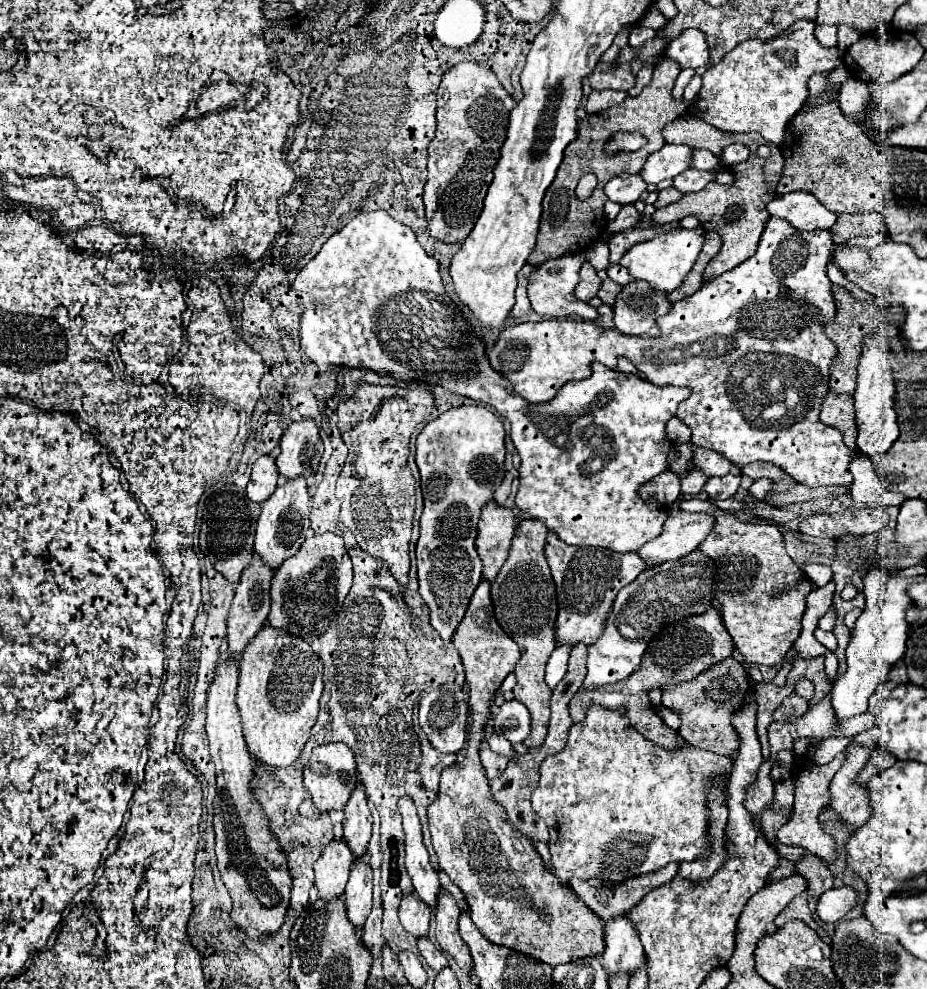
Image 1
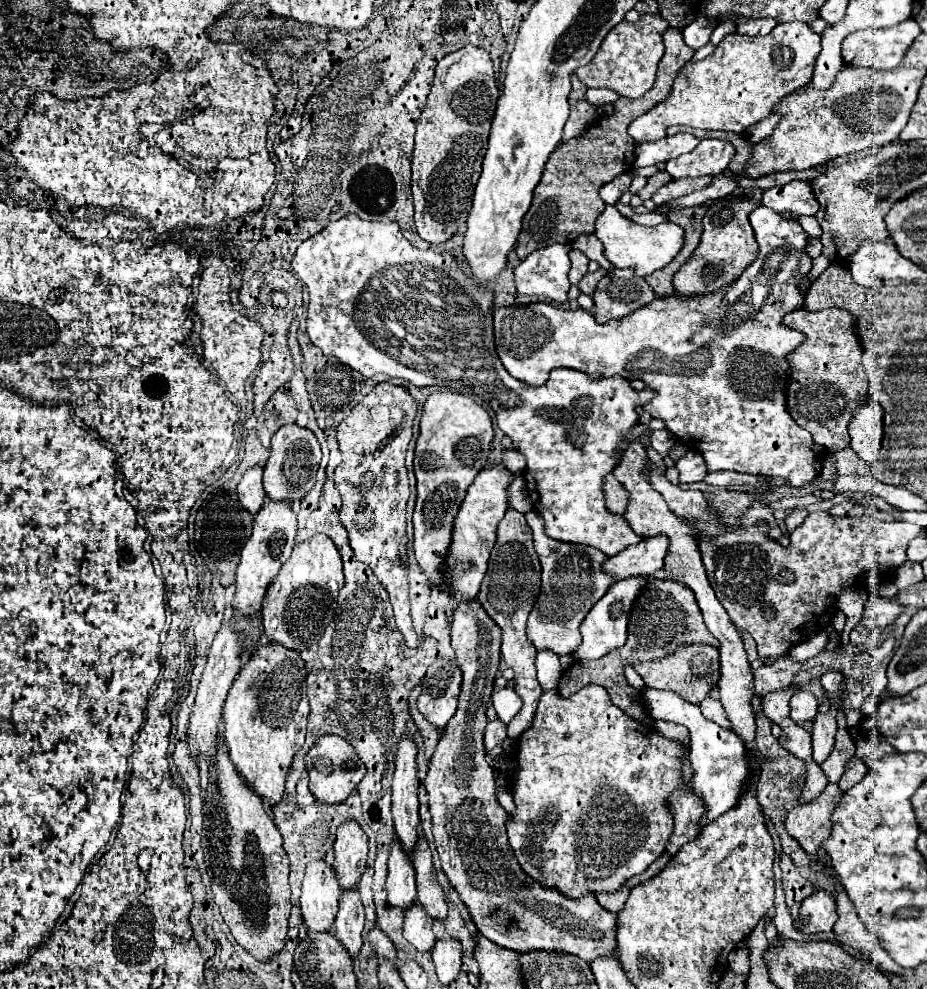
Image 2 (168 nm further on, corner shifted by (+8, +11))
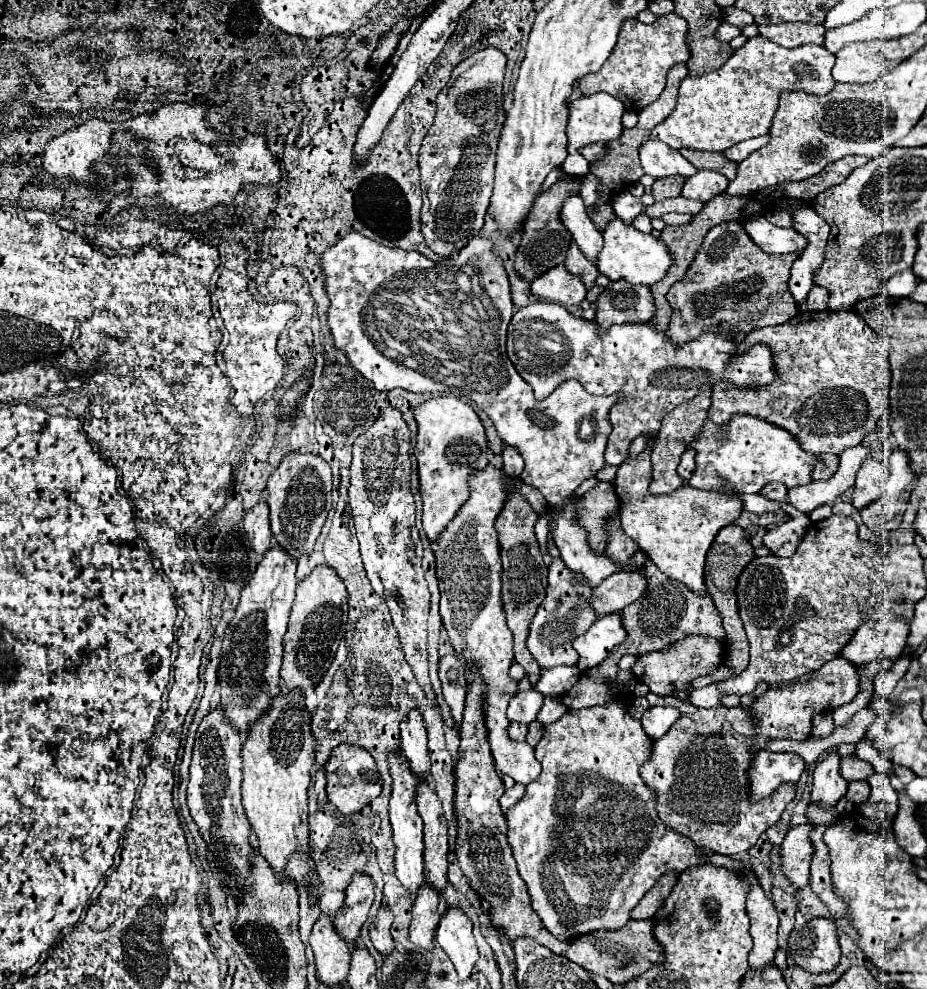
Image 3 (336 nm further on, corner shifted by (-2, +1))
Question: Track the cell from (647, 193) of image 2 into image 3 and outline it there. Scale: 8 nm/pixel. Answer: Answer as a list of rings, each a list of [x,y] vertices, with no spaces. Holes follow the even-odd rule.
[[[666,176],[666,178],[658,178],[658,180],[652,184],[652,196],[654,196],[654,200],[664,200],[664,198],[680,196],[684,180],[686,180],[684,176]]]

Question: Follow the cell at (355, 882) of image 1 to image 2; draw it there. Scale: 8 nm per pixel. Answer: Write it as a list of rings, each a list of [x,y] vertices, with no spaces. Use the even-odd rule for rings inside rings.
[[[358,888],[344,890],[340,896],[340,910],[334,924],[338,940],[354,960],[362,948],[362,930],[364,930],[364,906],[360,902]]]

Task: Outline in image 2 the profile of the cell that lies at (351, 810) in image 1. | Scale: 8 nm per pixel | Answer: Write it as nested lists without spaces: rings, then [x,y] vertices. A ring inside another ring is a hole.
[[[344,822],[338,828],[338,838],[334,842],[334,858],[334,872],[338,874],[340,888],[356,888],[368,858],[368,838],[356,822]]]

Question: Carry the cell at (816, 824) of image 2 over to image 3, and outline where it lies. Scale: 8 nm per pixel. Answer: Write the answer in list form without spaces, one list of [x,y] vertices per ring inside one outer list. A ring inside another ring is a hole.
[[[798,824],[790,826],[784,842],[782,842],[782,866],[790,882],[798,888],[808,886],[810,880],[810,862],[814,854],[814,844],[810,834],[814,832],[814,824]]]

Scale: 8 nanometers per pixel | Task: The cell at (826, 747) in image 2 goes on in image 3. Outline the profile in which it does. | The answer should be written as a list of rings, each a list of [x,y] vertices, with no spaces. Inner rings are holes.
[[[828,752],[828,756],[818,762],[814,770],[814,788],[812,788],[812,802],[822,806],[834,806],[838,798],[846,794],[848,782],[840,774],[840,754]]]

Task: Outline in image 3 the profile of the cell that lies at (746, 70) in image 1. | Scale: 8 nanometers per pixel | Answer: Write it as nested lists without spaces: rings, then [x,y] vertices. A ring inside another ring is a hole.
[[[754,36],[742,48],[738,48],[720,70],[712,70],[700,76],[686,76],[680,84],[680,94],[674,112],[652,130],[650,140],[660,140],[676,150],[680,146],[696,150],[726,150],[742,140],[762,136],[770,130],[782,92],[802,90],[810,94],[828,94],[832,90],[834,88],[832,66],[834,56],[824,46],[802,44],[796,48],[782,48],[776,46],[774,42],[768,42],[762,36]]]

